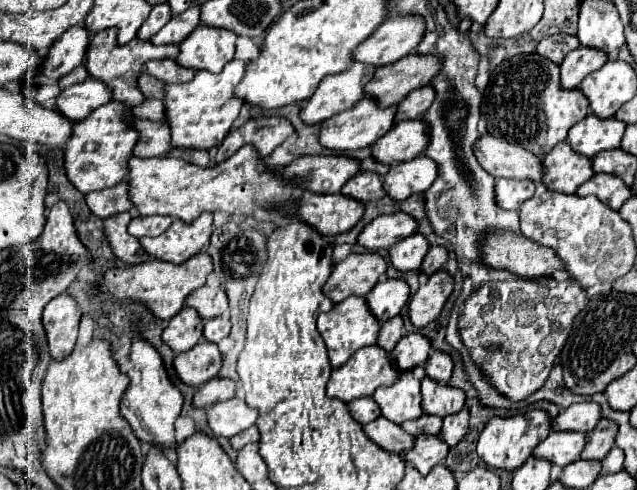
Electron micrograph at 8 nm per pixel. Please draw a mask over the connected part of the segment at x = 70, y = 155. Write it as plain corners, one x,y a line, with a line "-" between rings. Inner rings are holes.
112,100
106,106
94,110
90,118
78,122
78,126
74,124
74,134
64,150
64,168
68,180
80,192
88,194
92,190
110,188
128,176
128,160
134,156
134,146
138,142
138,130
132,130
128,116
130,110
126,110
126,106
118,106
118,102

